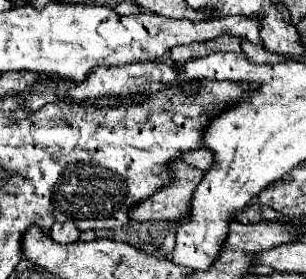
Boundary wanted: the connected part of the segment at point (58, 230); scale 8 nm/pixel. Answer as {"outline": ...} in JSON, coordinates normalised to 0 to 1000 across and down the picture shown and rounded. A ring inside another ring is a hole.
{"outline":[[[206,796],[206,803],[180,803],[160,846],[193,875],[232,875],[258,860],[258,824],[239,796]]]}

